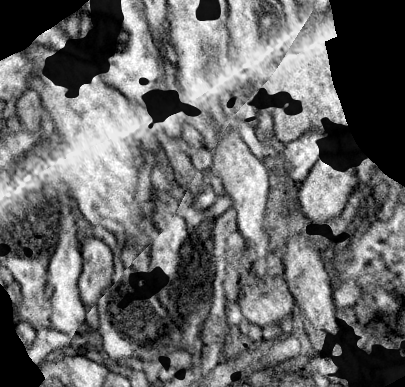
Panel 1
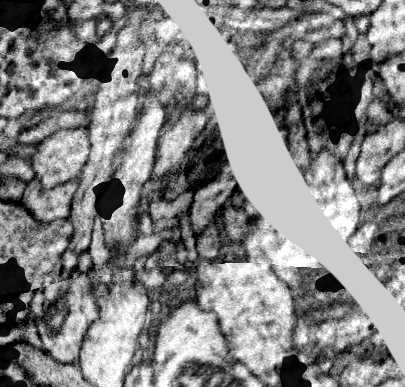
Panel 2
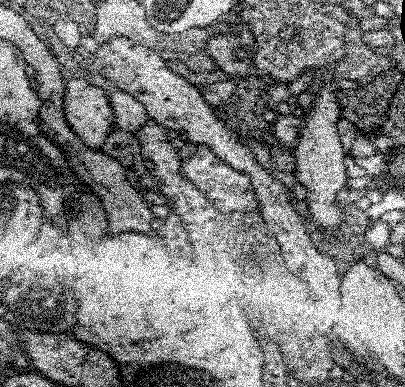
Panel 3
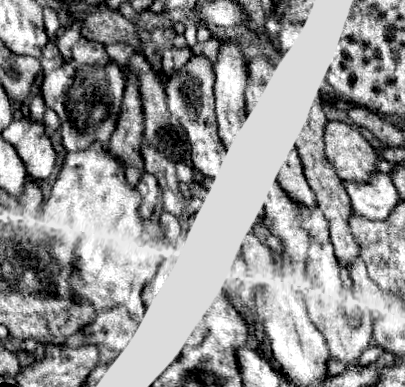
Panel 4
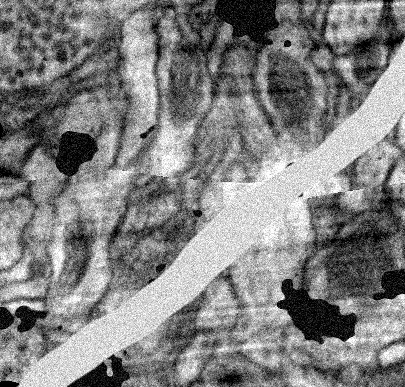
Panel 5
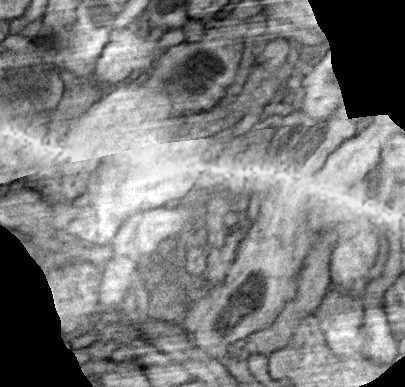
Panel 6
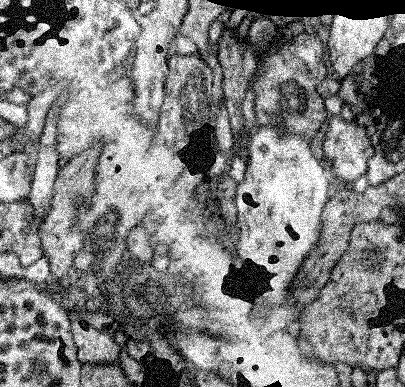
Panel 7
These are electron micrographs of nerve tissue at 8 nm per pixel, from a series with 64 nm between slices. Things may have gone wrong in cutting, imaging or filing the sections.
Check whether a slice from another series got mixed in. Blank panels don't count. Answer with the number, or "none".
3

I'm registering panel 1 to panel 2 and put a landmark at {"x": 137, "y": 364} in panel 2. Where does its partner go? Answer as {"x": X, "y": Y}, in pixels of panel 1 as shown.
{"x": 168, "y": 32}

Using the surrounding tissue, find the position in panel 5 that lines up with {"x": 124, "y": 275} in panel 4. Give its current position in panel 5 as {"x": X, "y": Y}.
{"x": 265, "y": 298}

